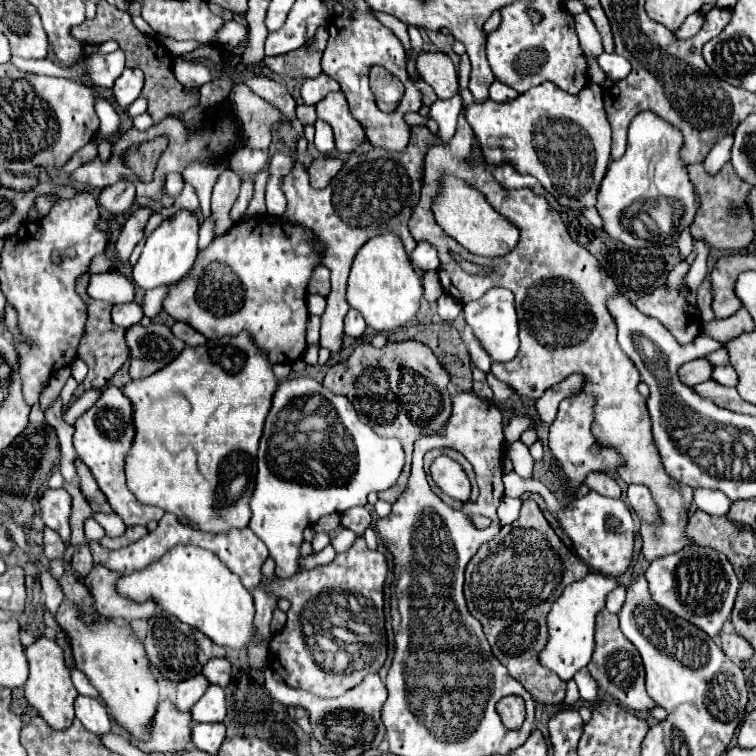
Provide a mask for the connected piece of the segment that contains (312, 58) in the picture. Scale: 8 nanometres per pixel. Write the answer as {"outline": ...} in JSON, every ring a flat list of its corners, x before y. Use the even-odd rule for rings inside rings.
{"outline":[[324,26,318,28,314,40,304,44,300,50,288,52,276,58,264,58,264,66,278,74,278,76,292,76,292,78,316,78,322,74,320,58,328,42,328,30]]}

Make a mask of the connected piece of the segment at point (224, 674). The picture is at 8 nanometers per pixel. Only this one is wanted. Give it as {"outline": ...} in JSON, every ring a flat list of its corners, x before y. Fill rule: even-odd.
{"outline":[[212,658,204,666,202,674,210,680,210,684,228,686,230,678,232,678,232,664,228,662,228,658]]}

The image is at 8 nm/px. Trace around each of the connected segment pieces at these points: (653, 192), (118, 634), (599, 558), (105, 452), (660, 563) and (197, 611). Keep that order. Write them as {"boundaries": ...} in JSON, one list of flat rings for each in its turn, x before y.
{"boundaries":[[[640,112,628,128,628,144,626,152,620,160,612,160,608,166,608,172,602,180,600,194,598,194,598,204,596,210,604,220,606,232,624,242,626,246,640,246,640,240,628,232,622,222,622,210,626,210,630,204,636,200,646,200,646,198,672,198,682,204,682,208,688,212,688,220,692,224,694,214,696,214,696,196,694,188,688,180,688,170,686,164,680,160,680,146,684,144,684,138,676,126,664,122,660,116,652,112]],[[70,600,62,602,56,614,58,624,68,632,74,646,74,658,76,668,86,674,90,684,98,690,100,698,104,700,110,716,116,720,116,724,126,730,134,742,146,740,152,718,156,714,156,706,160,702,160,690,158,680,152,674,150,662,146,658,142,642,136,638,132,626,128,622,112,622,112,620,100,620,100,622,84,622,76,612,76,604]],[[514,471,504,474,504,495,518,498,527,491,540,494,552,514,552,518,558,522,558,526,564,530,564,534,572,540,574,552,596,572,608,574,608,576,620,576,624,574,632,564,632,542,636,536,636,522,632,518,630,508,622,500,610,500,596,492,588,492,580,500,562,502,558,496,554,496,550,490,539,480,534,478,522,479]],[[108,386,104,388,98,402,78,418,76,432,74,432,74,450,78,458,90,468,90,472,94,474,98,482,98,488,104,492,108,504,124,520,124,524,126,526,134,526,134,524,146,526,150,520,160,520,164,516,164,510,138,502,136,496,126,486,124,458,128,454,128,448,134,442,134,434,136,434,136,428,132,422,130,398,122,394,122,388]],[[688,546,676,554,656,558,646,570,646,580,650,584,652,598,660,606,702,628,710,638,714,638,730,618,740,586,726,556,702,546]],[[192,544,174,546,144,570,120,576,116,580,116,592,134,602,152,598,166,614,200,630,218,646,240,650,246,648,254,636,252,594,242,586,240,578,216,558,216,554]]]}

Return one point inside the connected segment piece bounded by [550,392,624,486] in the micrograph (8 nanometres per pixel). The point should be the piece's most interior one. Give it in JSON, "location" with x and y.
{"location":[571,440]}

